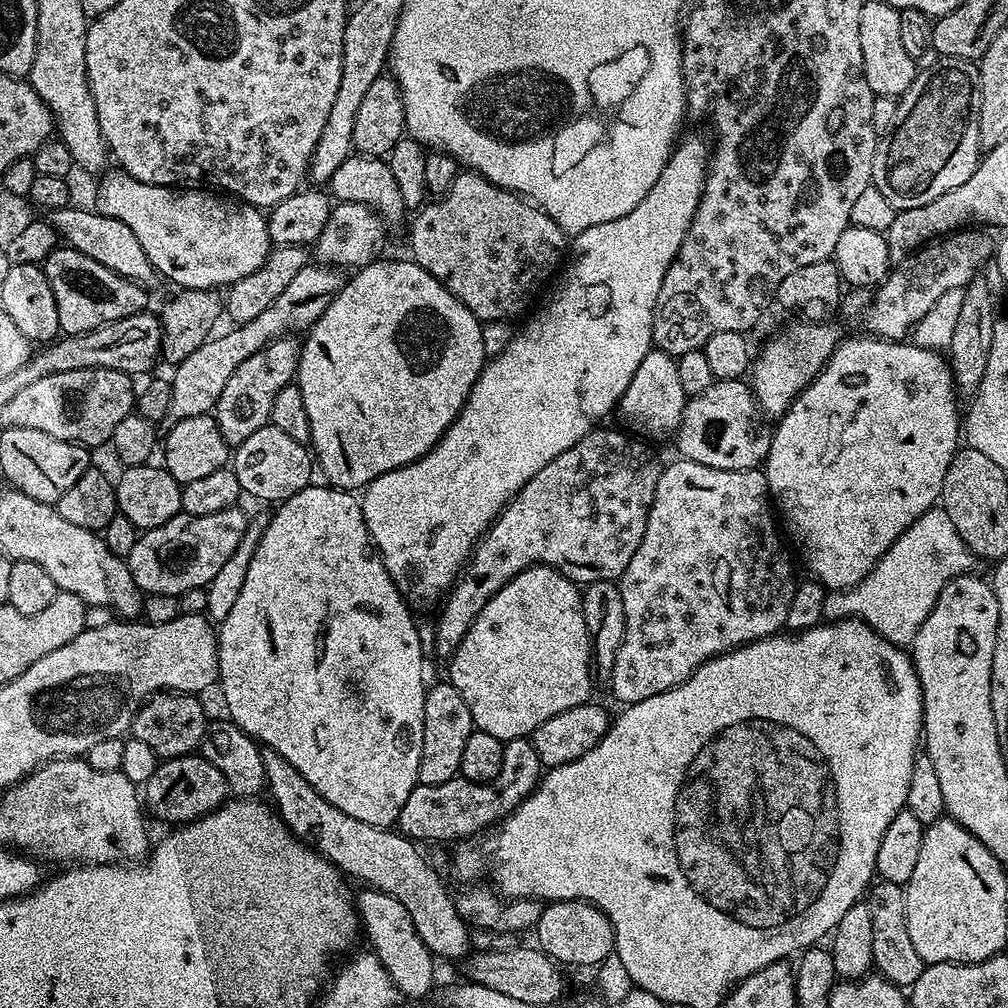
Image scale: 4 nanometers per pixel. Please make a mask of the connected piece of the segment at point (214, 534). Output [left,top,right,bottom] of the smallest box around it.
[126,506,249,598]

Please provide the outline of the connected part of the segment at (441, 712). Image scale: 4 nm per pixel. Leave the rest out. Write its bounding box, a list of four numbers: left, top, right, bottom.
[419,682,474,783]

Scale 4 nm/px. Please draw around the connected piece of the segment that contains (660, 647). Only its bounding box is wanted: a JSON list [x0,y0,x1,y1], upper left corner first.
[610,458,798,705]

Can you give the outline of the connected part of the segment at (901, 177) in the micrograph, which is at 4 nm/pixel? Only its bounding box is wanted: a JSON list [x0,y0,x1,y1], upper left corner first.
[872,56,982,210]

